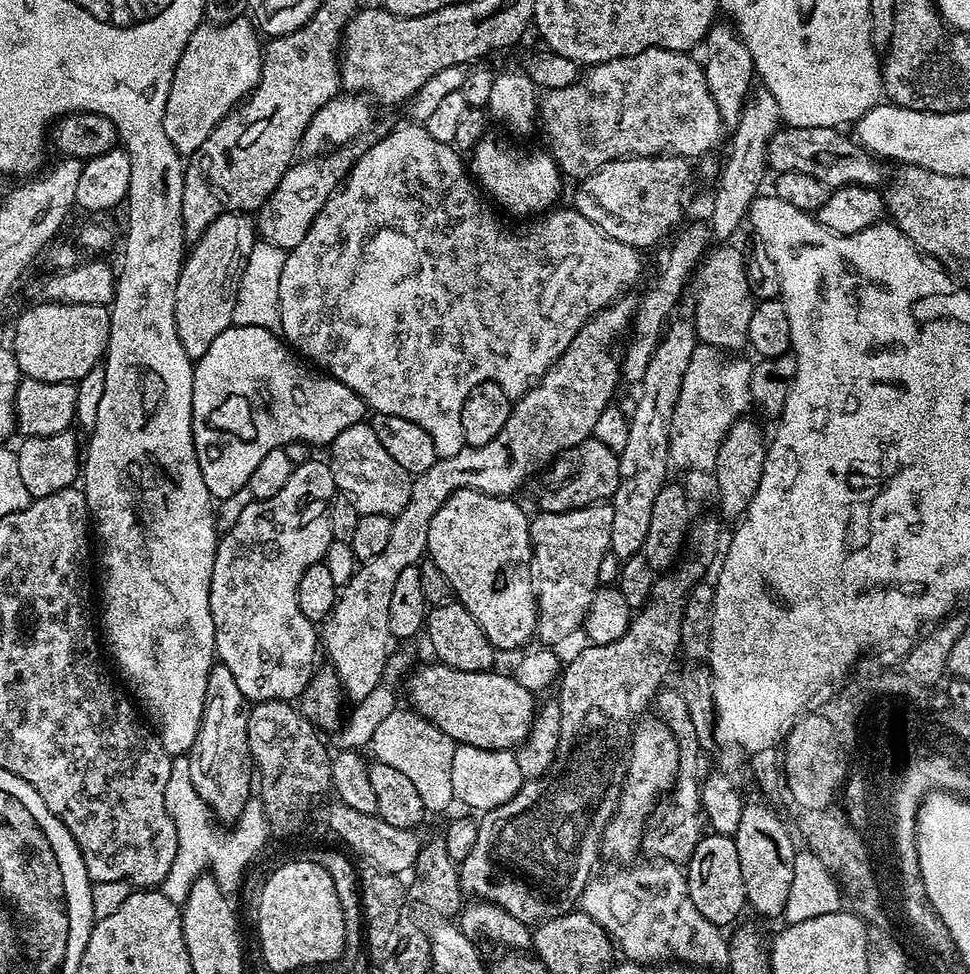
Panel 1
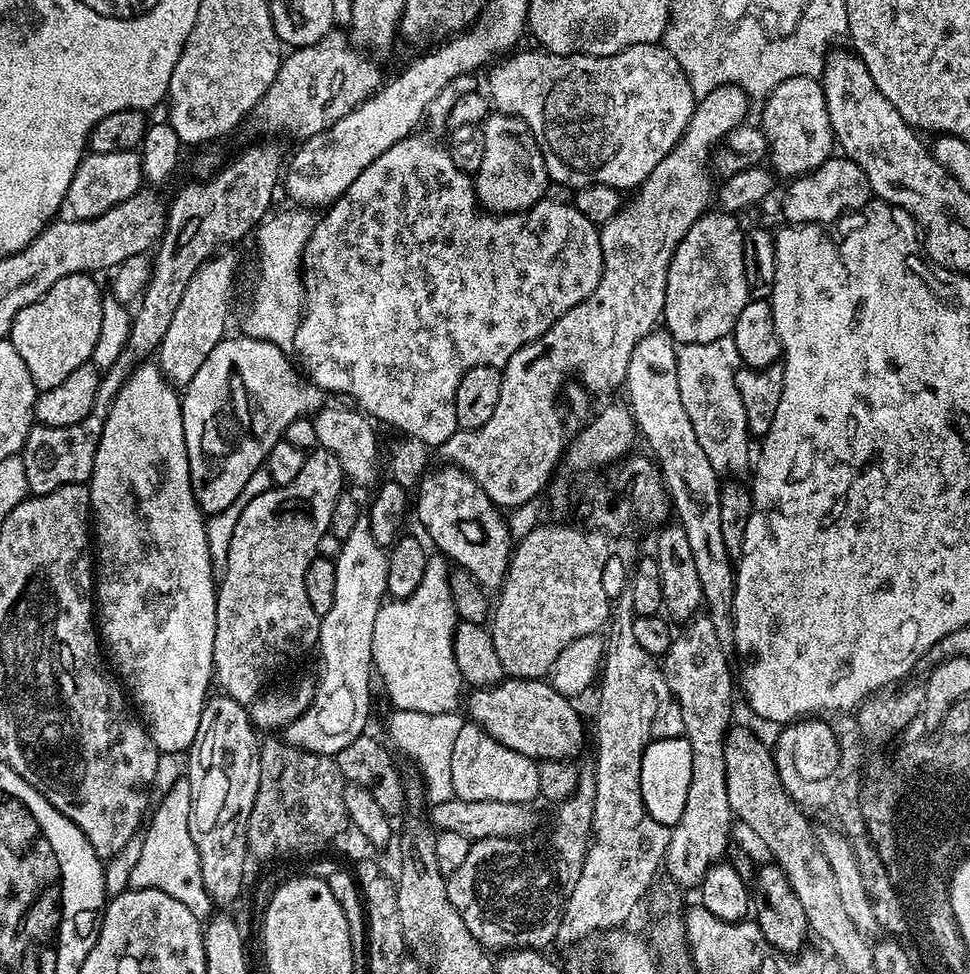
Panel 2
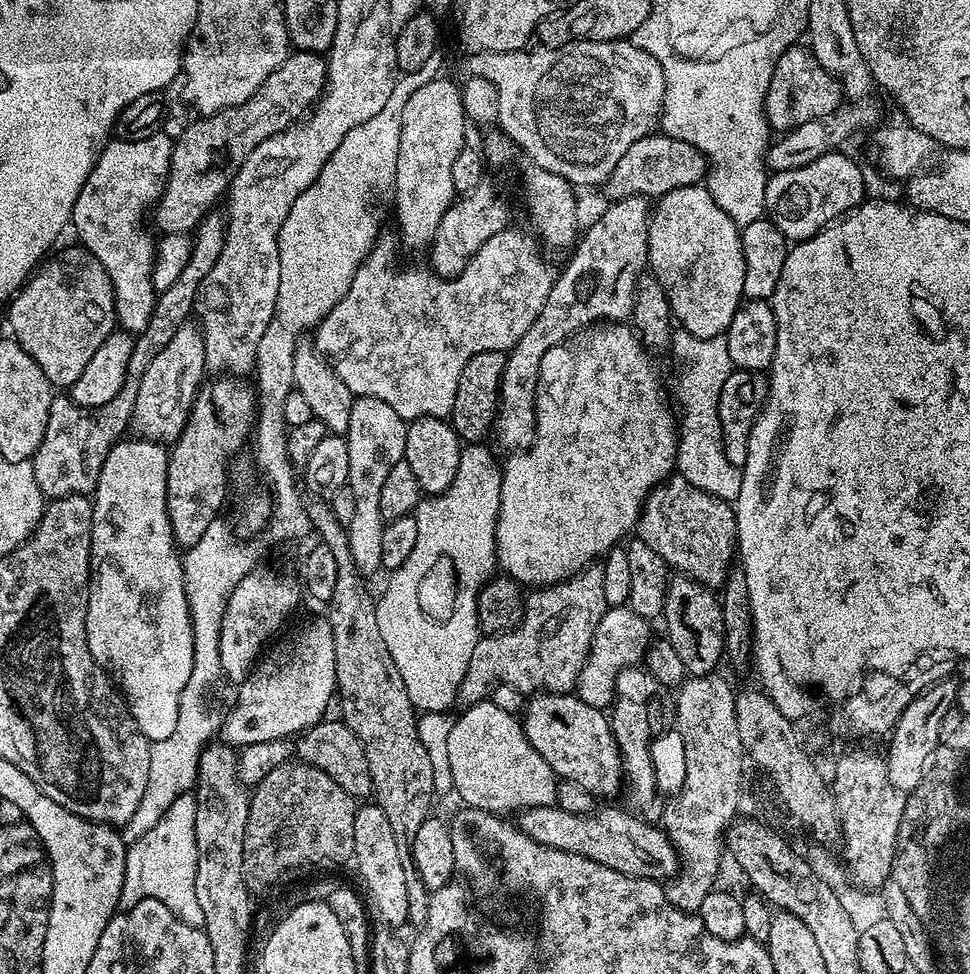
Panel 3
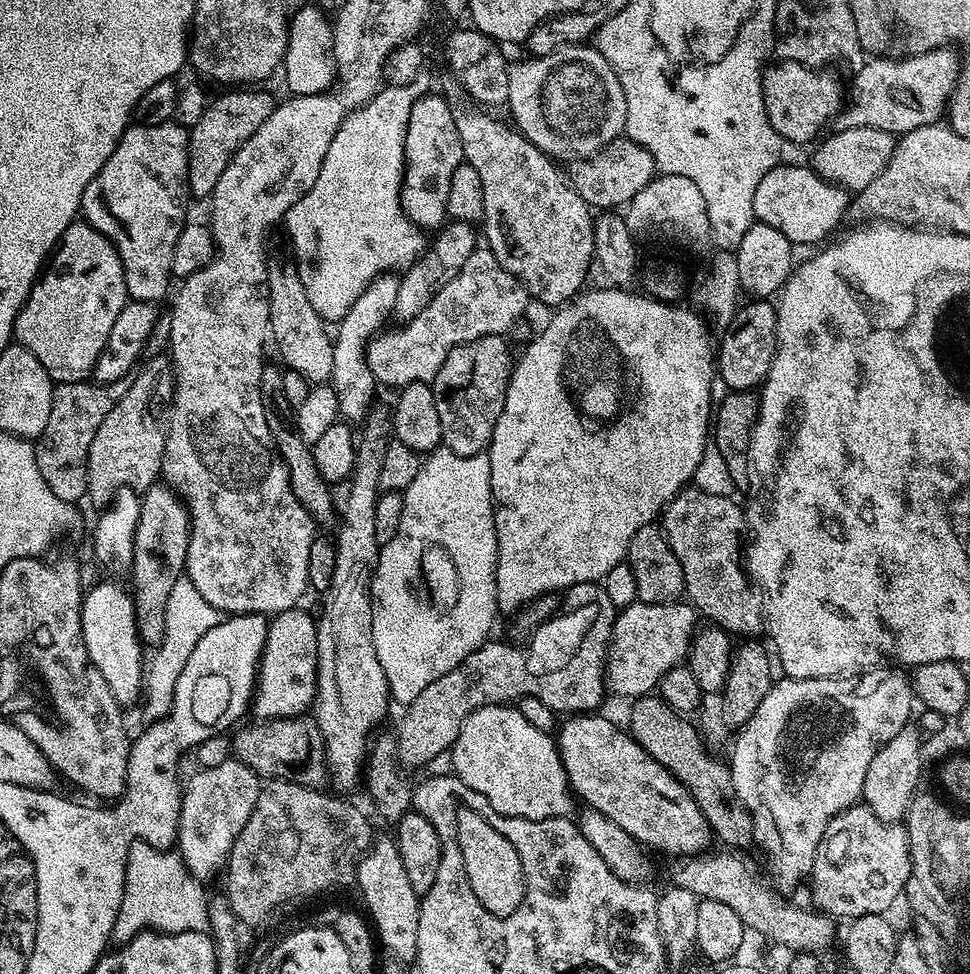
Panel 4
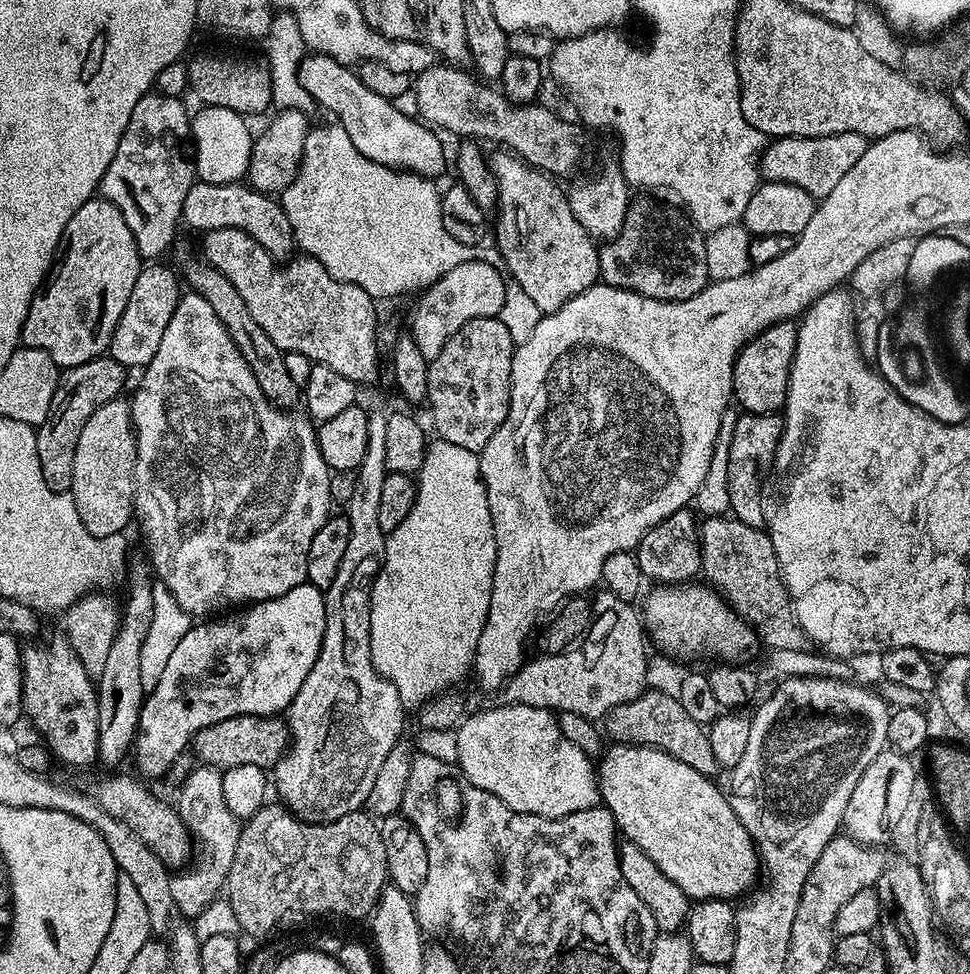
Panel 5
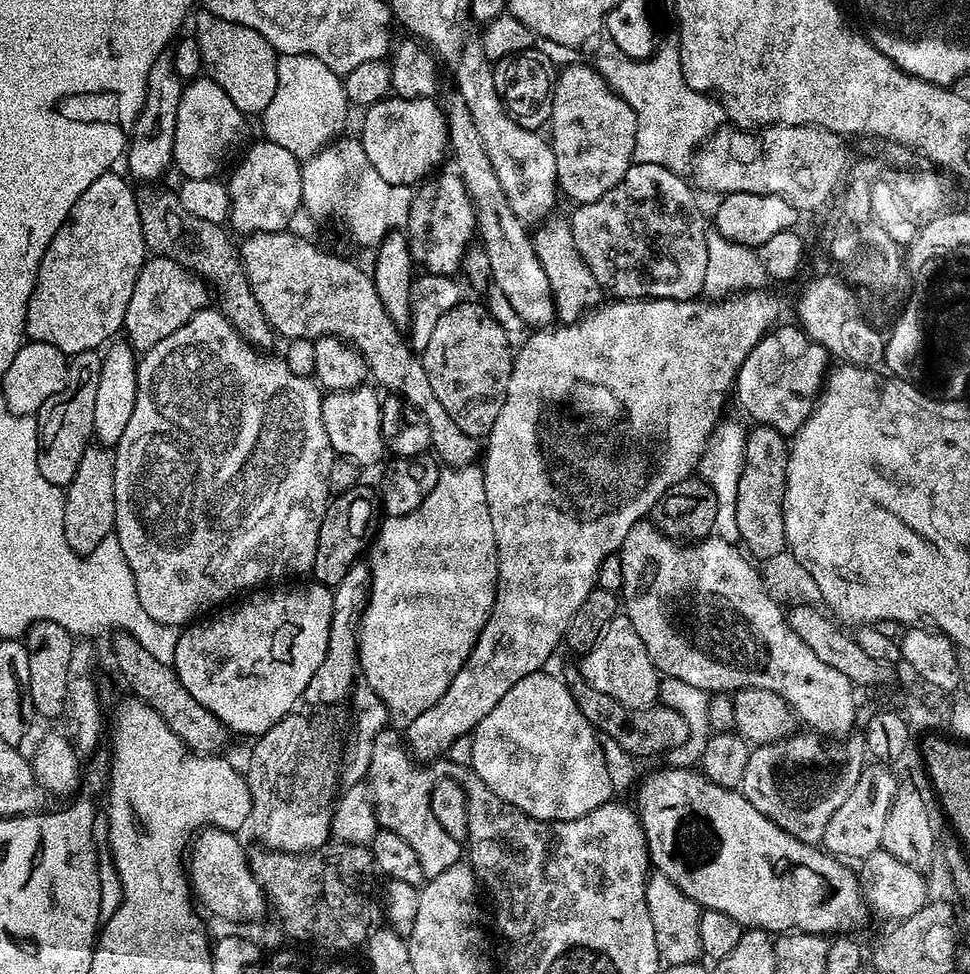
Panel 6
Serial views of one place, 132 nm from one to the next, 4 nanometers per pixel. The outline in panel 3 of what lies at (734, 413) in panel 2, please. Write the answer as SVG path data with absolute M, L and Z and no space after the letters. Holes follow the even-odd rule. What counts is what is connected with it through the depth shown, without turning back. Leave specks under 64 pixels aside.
M676 330L672 333L671 351L676 351L678 359L684 363L684 369L680 372L680 381L676 384L676 396L680 399L678 404L678 439L676 441L676 466L675 471L686 482L690 482L698 490L702 490L711 496L717 496L719 500L735 502L738 498L738 490L742 490L743 471L726 458L726 450L722 440L722 426L718 418L718 400L722 394L722 382L730 378L733 366L728 353L727 335L714 338L694 338L689 332Z

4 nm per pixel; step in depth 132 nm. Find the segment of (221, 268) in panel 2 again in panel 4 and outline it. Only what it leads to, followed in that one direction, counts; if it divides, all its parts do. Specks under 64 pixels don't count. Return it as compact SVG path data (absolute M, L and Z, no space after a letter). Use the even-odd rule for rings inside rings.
M156 354L153 360L132 376L132 385L116 405L102 418L98 434L88 455L87 499L99 506L111 504L119 488L143 490L157 483L161 475L160 462L164 450L165 429L156 421L152 413L152 403L156 400L156 391L167 393L170 388L170 360L167 355ZM141 371L141 372L140 372ZM140 372L140 373L139 373Z

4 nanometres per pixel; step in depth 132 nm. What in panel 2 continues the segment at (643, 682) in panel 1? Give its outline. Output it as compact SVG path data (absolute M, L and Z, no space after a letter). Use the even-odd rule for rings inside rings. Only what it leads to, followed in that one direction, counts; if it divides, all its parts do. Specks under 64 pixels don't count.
M584 770L580 773L580 781L574 790L574 794L570 794L570 798L559 801L555 805L556 813L552 816L552 825L549 826L548 832L541 831L539 834L529 834L521 836L519 840L511 840L510 838L482 838L481 840L472 841L470 846L470 854L466 854L466 862L462 862L462 866L458 866L458 870L454 870L447 877L448 881L448 897L450 902L455 906L460 915L463 916L466 926L471 932L478 937L485 949L507 950L509 948L534 948L537 950L547 949L547 944L550 945L555 941L558 934L558 926L562 922L562 914L566 902L570 898L570 894L574 890L574 882L578 882L578 874L580 867L584 864L584 859L588 853L588 845L590 843L590 835L592 832L592 815L594 814L594 786L596 785L596 773L592 770Z

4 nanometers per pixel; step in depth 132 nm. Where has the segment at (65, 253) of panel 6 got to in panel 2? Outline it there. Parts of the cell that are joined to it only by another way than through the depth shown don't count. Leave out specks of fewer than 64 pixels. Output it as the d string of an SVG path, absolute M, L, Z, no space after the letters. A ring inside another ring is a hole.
M89 273L66 274L66 278L58 278L46 294L38 302L30 302L26 310L18 310L18 314L12 323L10 339L14 350L22 354L22 362L26 362L26 370L36 380L37 389L43 390L58 386L58 382L66 382L78 366L89 363L94 354L94 346L98 342L98 330L102 330L102 306L104 296L100 288L95 284L93 277Z

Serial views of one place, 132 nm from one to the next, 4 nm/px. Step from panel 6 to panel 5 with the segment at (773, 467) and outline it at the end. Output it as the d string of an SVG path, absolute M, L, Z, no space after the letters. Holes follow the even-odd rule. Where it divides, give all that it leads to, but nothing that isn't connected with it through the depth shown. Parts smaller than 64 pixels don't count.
M744 412L736 416L734 434L730 438L730 458L728 459L728 489L730 490L730 512L736 519L746 522L746 526L764 528L764 484L760 481L760 467L771 465L778 442L784 429L783 415L775 412L754 414Z

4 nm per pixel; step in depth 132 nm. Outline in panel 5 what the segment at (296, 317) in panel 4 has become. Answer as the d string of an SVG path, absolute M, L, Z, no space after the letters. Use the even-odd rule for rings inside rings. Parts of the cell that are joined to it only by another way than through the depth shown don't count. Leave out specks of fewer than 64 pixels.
M197 182L192 184L190 191L186 193L186 202L182 206L182 220L185 225L189 224L190 227L197 228L197 233L200 234L208 230L222 230L223 228L242 230L246 234L250 234L250 238L258 241L277 262L287 261L296 248L296 239L294 238L294 230L290 226L290 218L286 218L286 210L280 205L279 199L258 192L244 182L235 184L206 184Z

